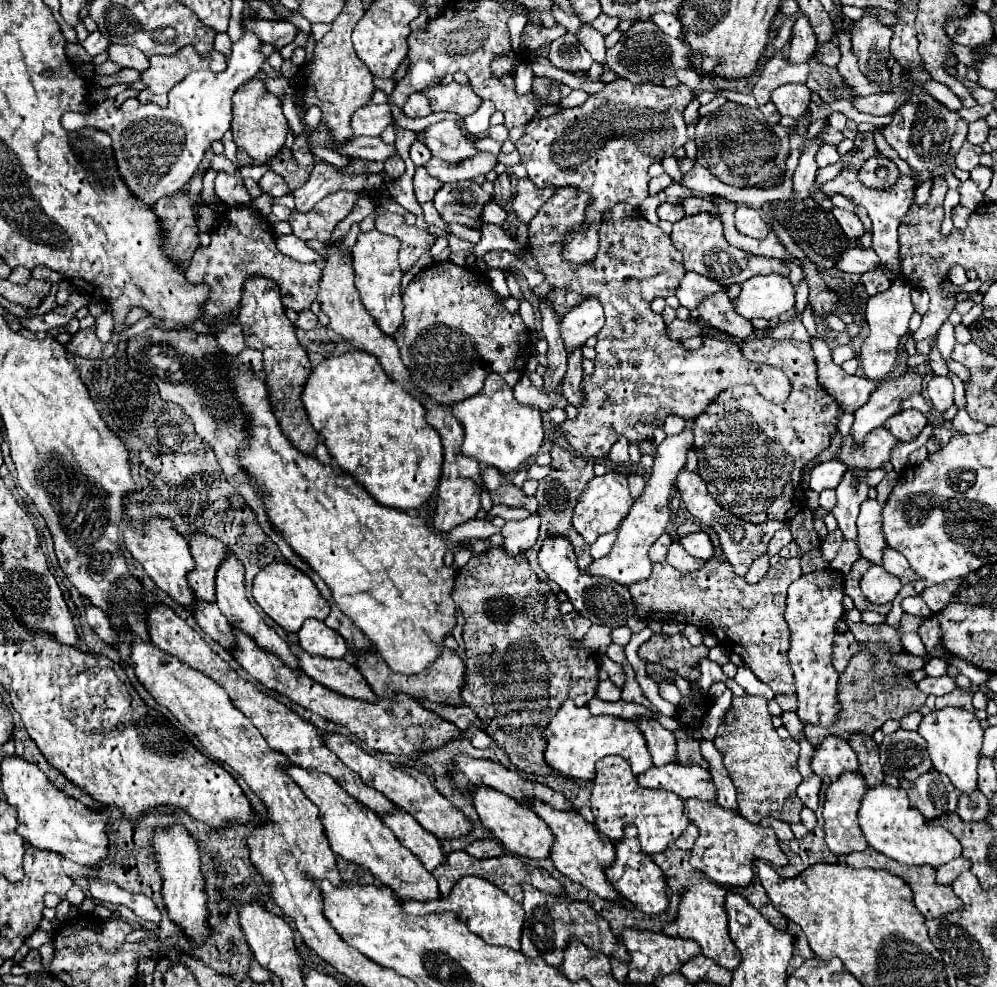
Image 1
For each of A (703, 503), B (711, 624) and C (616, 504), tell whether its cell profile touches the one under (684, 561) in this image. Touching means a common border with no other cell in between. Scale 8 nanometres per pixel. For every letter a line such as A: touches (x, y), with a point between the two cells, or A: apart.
A: apart
B: touches (680, 570)
C: apart

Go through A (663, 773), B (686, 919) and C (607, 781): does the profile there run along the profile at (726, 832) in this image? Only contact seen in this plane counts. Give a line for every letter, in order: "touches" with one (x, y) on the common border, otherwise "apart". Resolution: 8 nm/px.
A: touches (700, 799)
B: touches (714, 882)
C: touches (686, 812)

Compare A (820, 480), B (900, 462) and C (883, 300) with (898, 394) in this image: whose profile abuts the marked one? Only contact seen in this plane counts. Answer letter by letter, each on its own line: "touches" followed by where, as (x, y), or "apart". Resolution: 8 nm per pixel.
A: apart
B: apart
C: touches (883, 379)

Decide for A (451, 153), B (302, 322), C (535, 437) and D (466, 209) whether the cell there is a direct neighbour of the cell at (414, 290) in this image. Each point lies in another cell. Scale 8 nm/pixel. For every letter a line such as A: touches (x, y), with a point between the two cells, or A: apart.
A: apart
B: apart
C: touches (483, 385)
D: apart

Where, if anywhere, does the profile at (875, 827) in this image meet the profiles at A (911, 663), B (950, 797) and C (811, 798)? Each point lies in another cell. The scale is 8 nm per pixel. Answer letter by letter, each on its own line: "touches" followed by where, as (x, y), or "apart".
A: apart
B: touches (911, 805)
C: apart

